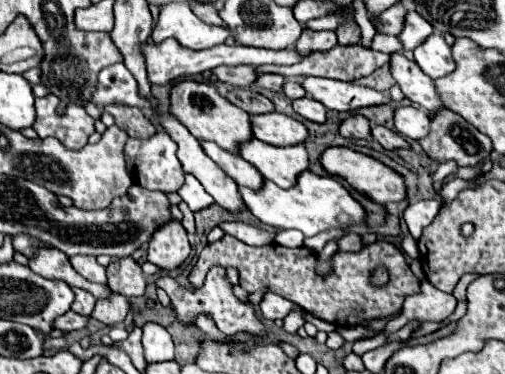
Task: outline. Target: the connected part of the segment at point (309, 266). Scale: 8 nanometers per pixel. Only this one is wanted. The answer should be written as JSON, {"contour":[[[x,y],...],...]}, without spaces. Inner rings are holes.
{"contour":[[[225,234],[221,240],[207,244],[191,270],[191,284],[193,288],[203,286],[205,276],[211,266],[223,266],[223,268],[237,268],[241,272],[241,286],[247,292],[257,292],[257,290],[271,290],[293,304],[301,306],[305,312],[337,324],[337,326],[357,326],[361,322],[373,322],[377,318],[385,316],[395,316],[401,312],[403,300],[411,294],[419,292],[419,280],[411,272],[409,264],[405,262],[405,254],[395,248],[389,242],[375,242],[371,246],[365,246],[361,252],[339,252],[333,258],[333,272],[329,276],[319,276],[315,272],[317,258],[315,254],[301,246],[301,248],[285,248],[279,244],[273,246],[247,246],[241,240]],[[385,264],[391,282],[383,288],[371,288],[369,278],[375,266]]]}

